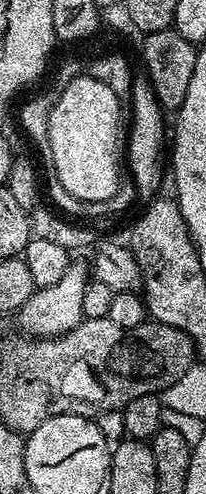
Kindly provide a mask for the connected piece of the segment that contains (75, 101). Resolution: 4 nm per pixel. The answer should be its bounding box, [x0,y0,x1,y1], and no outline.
[49,73,121,201]

